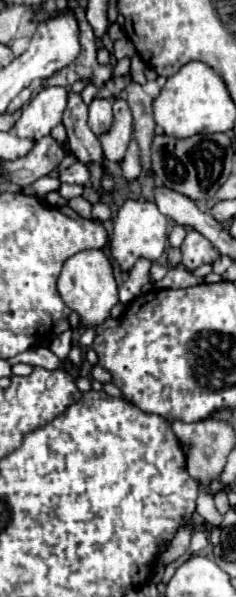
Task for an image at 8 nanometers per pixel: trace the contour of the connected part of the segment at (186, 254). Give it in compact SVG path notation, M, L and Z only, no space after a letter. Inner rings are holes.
M188 229L180 251L182 251L182 265L188 271L198 269L202 263L214 263L218 259L216 249L212 249L208 239L196 233L196 229Z

